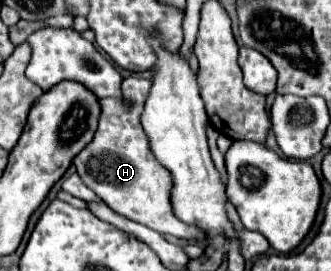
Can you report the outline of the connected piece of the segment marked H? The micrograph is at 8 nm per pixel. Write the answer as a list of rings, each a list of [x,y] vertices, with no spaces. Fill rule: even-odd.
[[[129,76],[123,80],[121,98],[103,98],[101,100],[101,120],[95,132],[95,138],[73,158],[77,174],[81,180],[115,212],[121,216],[145,224],[151,230],[161,234],[171,234],[175,238],[203,238],[205,234],[181,222],[171,208],[171,176],[169,170],[161,168],[155,156],[149,150],[149,140],[141,128],[141,112],[145,98],[149,94],[151,80]],[[125,98],[129,104],[125,104]]]

